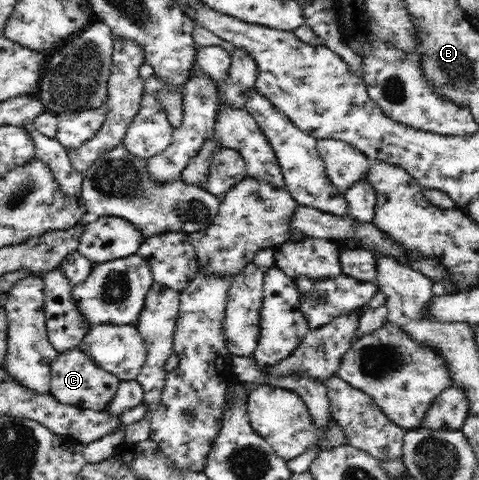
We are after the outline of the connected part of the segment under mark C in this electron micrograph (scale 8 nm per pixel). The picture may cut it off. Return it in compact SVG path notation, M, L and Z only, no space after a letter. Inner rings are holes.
M76 347L66 353L60 353L58 358L52 362L49 393L52 393L56 400L64 405L96 412L110 411L112 399L122 381L116 374L99 368L83 354L79 347Z

